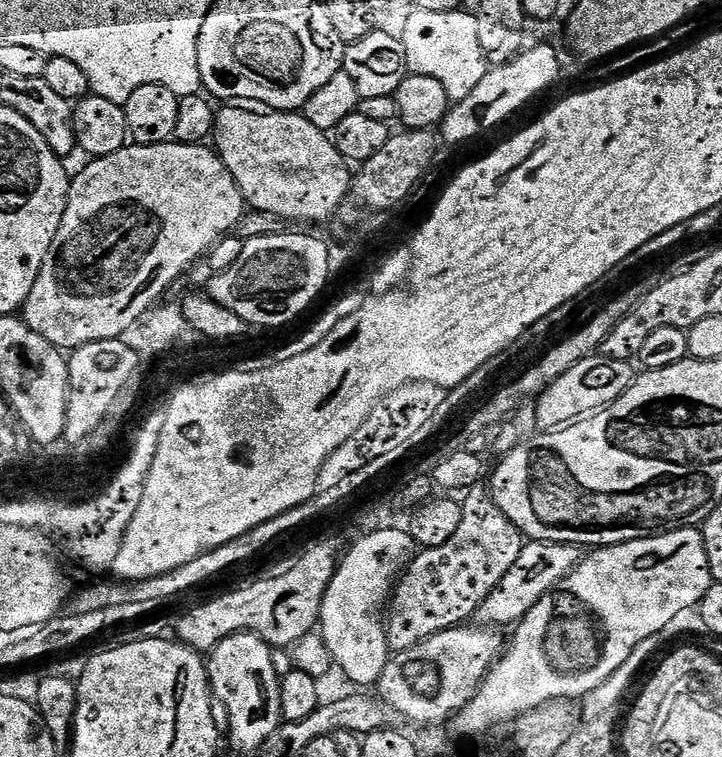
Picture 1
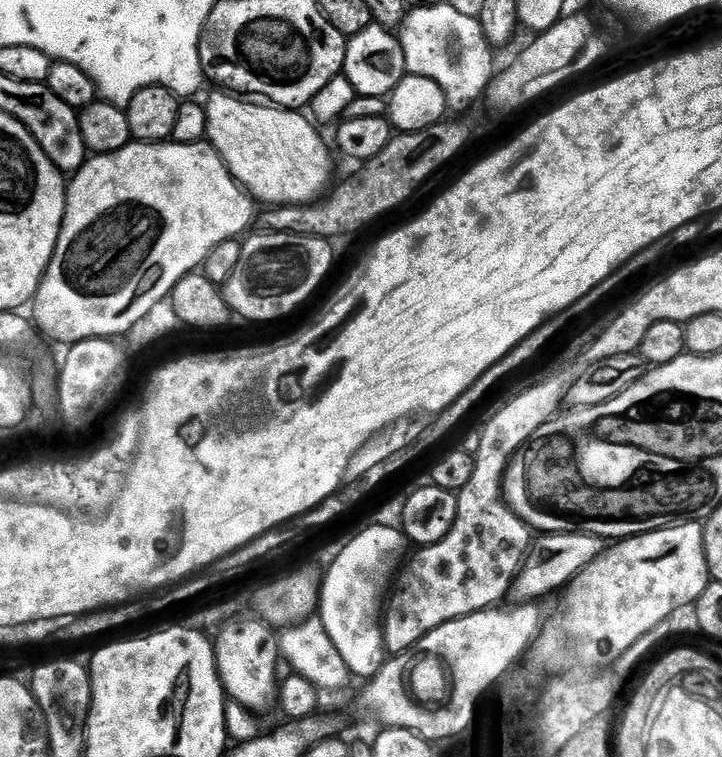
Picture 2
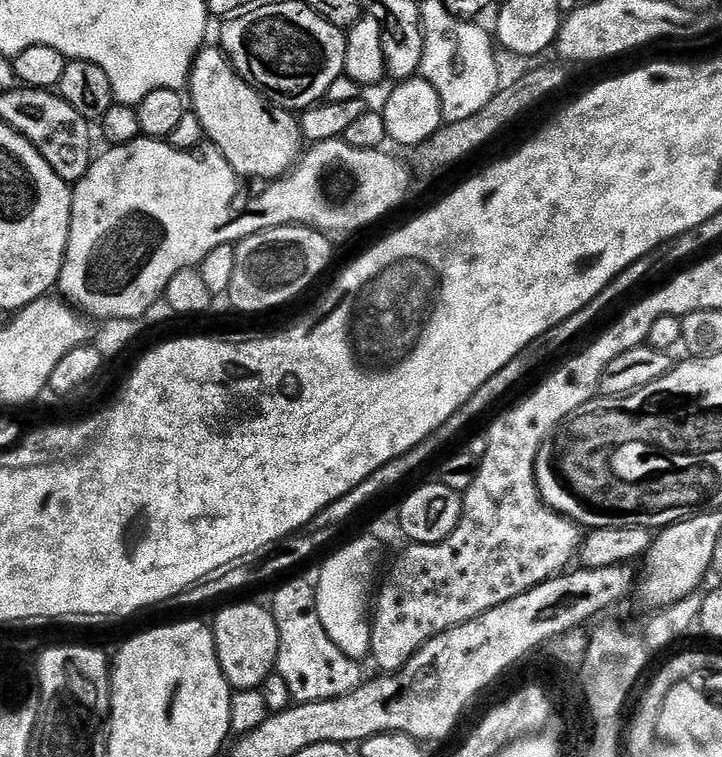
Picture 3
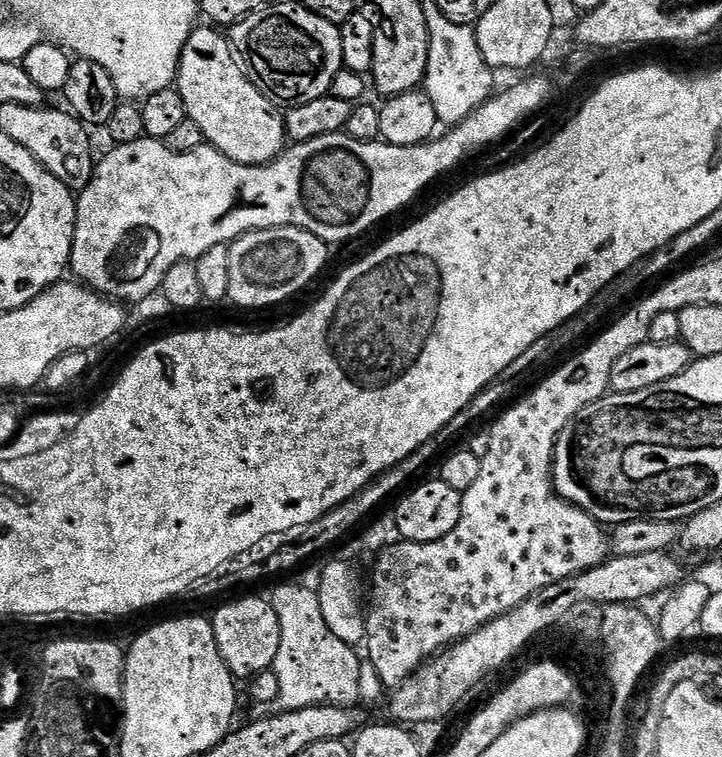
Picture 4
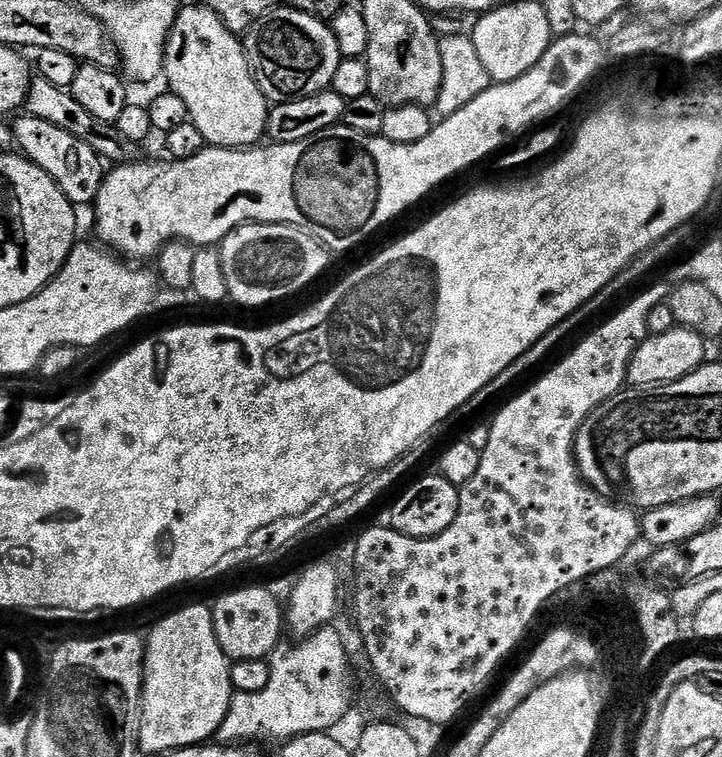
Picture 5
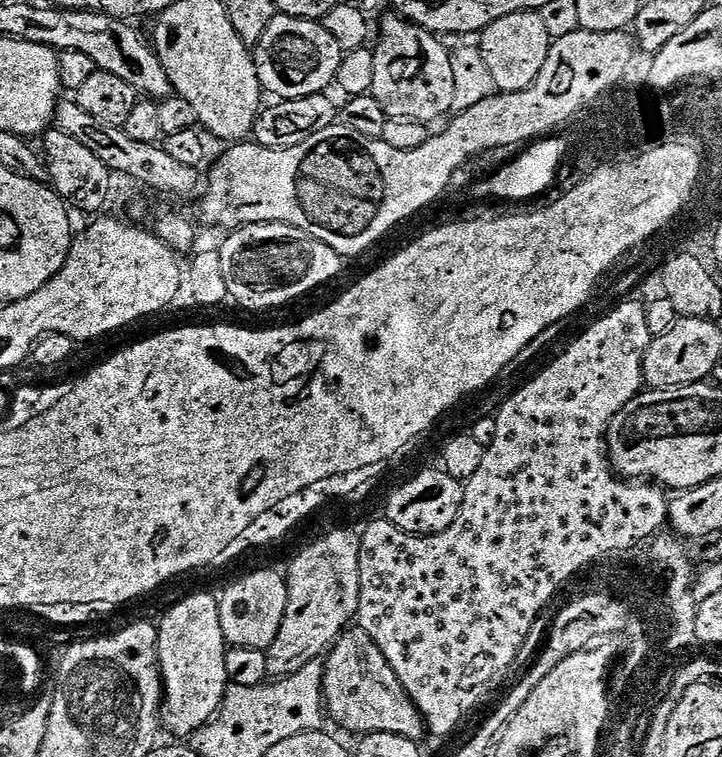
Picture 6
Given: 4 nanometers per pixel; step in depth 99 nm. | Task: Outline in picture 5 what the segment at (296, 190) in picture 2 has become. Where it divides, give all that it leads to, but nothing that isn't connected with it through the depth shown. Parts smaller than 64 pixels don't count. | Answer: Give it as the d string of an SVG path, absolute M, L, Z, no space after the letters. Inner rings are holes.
M197 8L179 9L179 16L168 34L164 48L163 79L168 79L167 87L182 102L186 102L188 119L198 130L202 130L205 145L213 148L235 148L247 150L259 145L265 139L268 130L268 114L270 102L262 94L255 76L252 74L252 65L248 63L248 53L245 45L240 45L241 37L231 32L220 20L218 14L210 9Z

